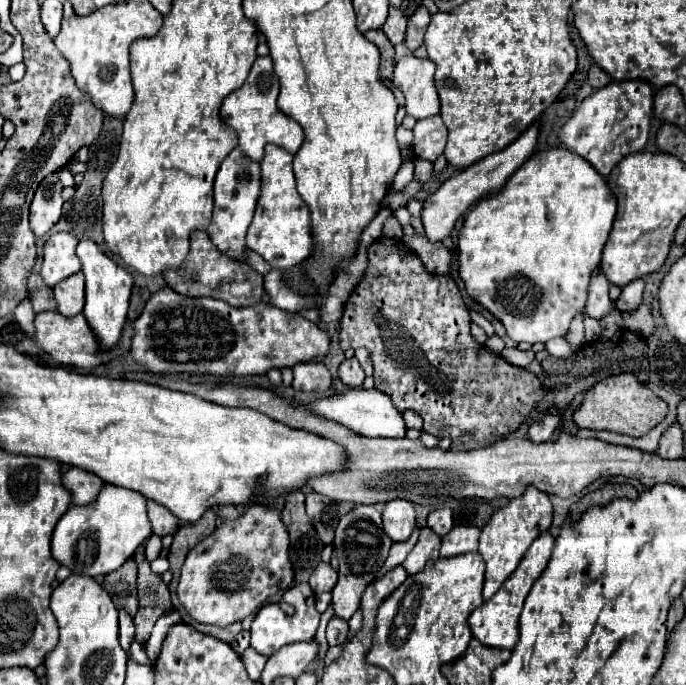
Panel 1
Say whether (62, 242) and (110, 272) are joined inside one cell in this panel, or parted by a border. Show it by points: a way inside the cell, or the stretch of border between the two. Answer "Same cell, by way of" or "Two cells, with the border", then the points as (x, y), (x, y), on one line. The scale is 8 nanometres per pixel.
Two cells, with the border (79, 239), (79, 244), (77, 245), (76, 252), (79, 261), (81, 261), (82, 263), (81, 271)

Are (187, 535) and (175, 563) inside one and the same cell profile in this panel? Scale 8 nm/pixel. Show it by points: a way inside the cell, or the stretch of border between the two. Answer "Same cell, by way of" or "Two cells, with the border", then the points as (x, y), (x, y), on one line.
Same cell, by way of (182, 549)

